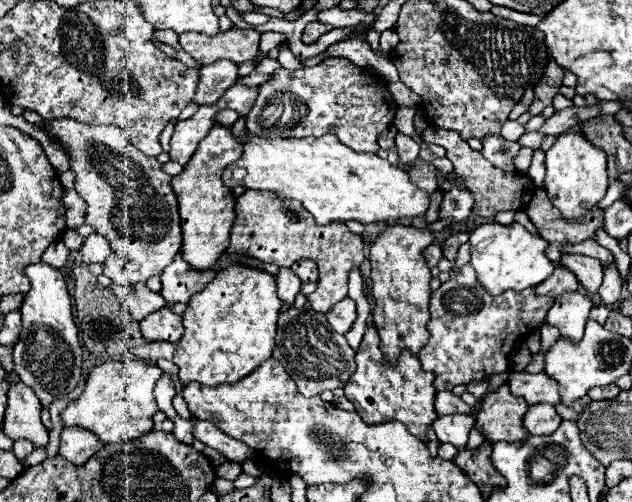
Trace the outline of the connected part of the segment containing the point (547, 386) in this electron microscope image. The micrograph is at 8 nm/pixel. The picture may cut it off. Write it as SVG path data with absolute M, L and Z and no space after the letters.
M531 374L531 400L525 400L529 406L549 402L559 404L559 386L547 374Z

